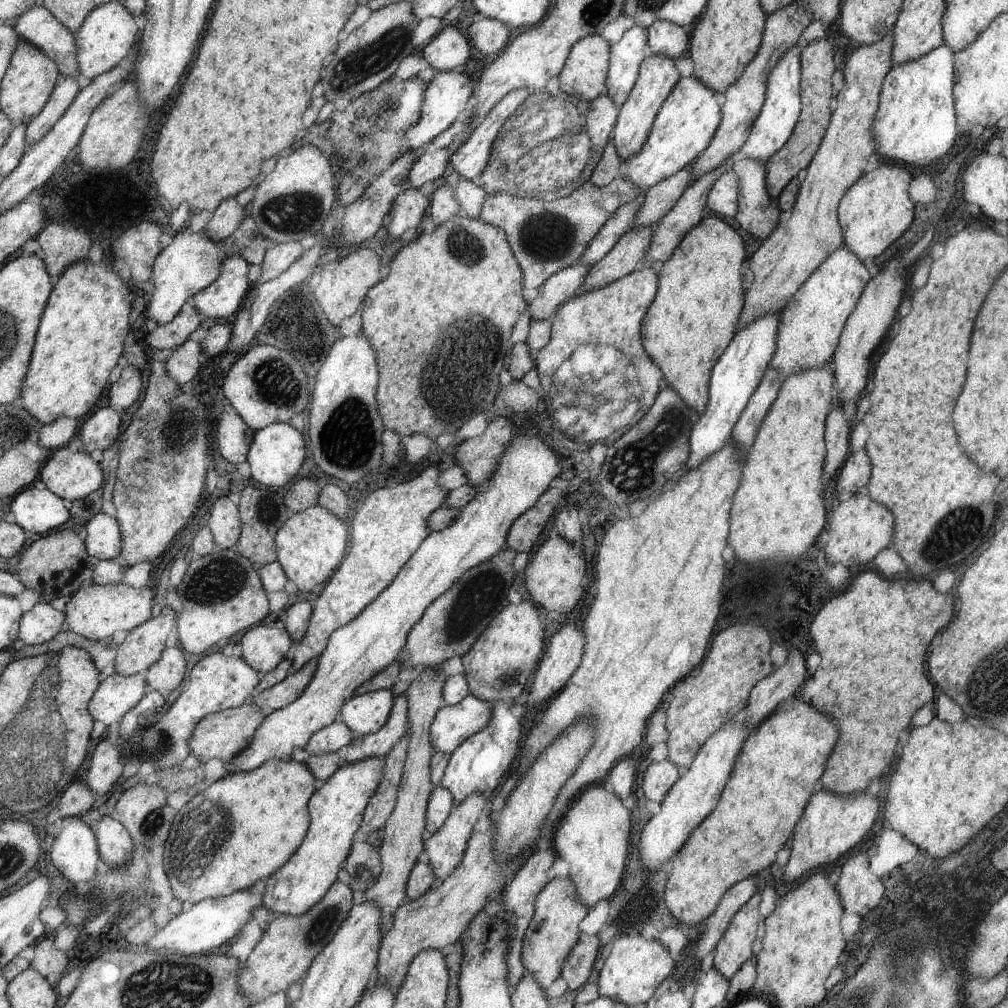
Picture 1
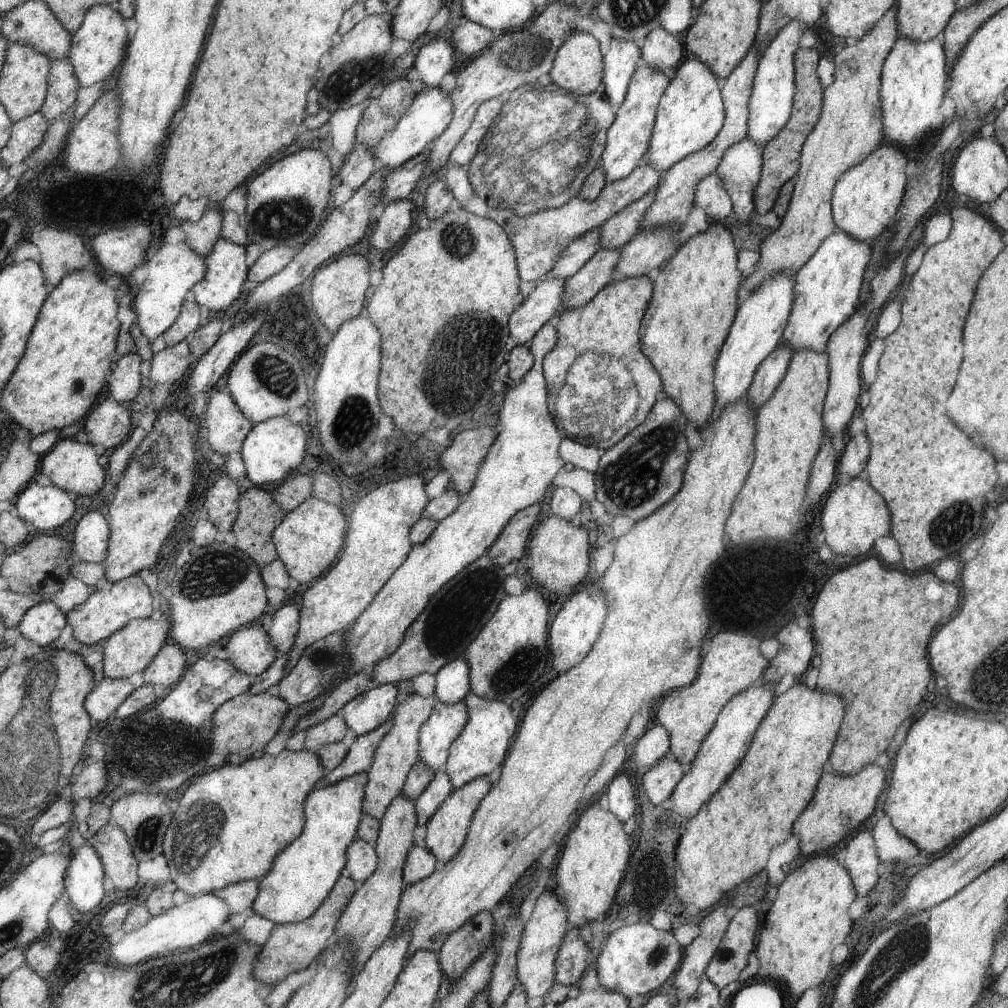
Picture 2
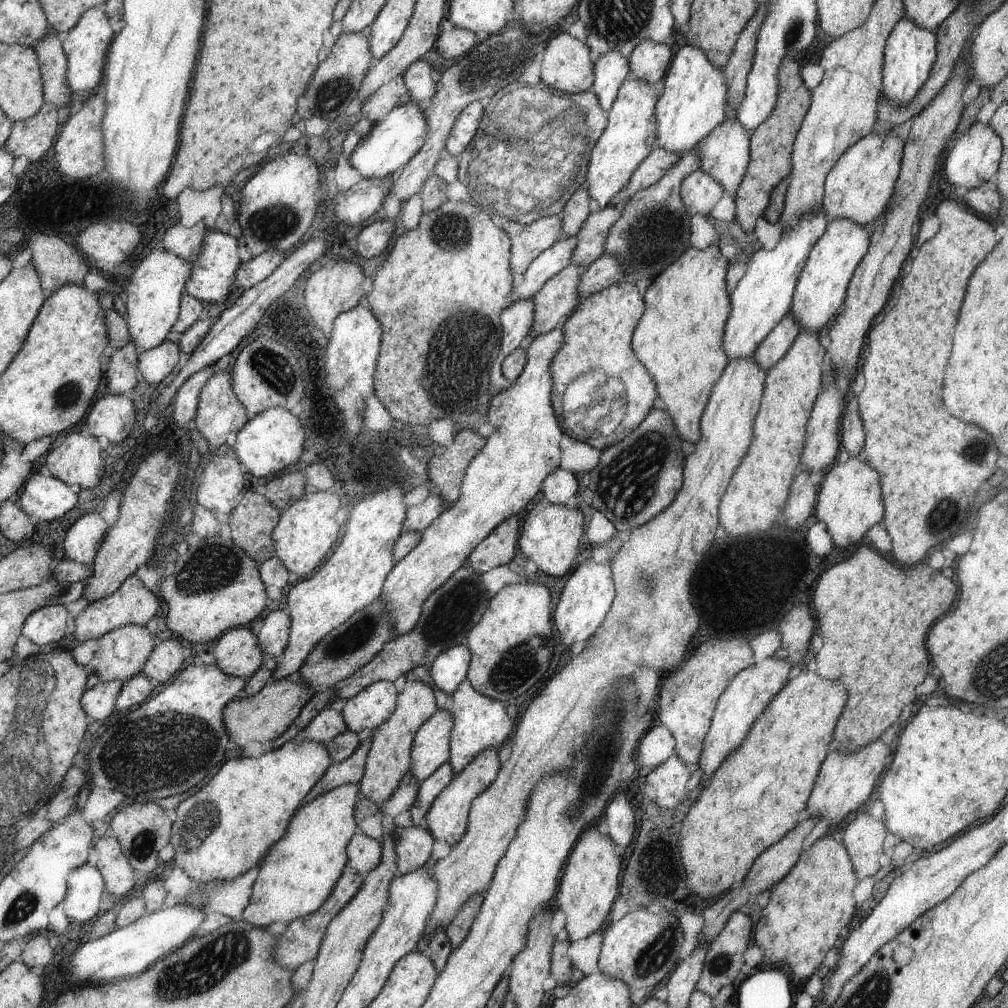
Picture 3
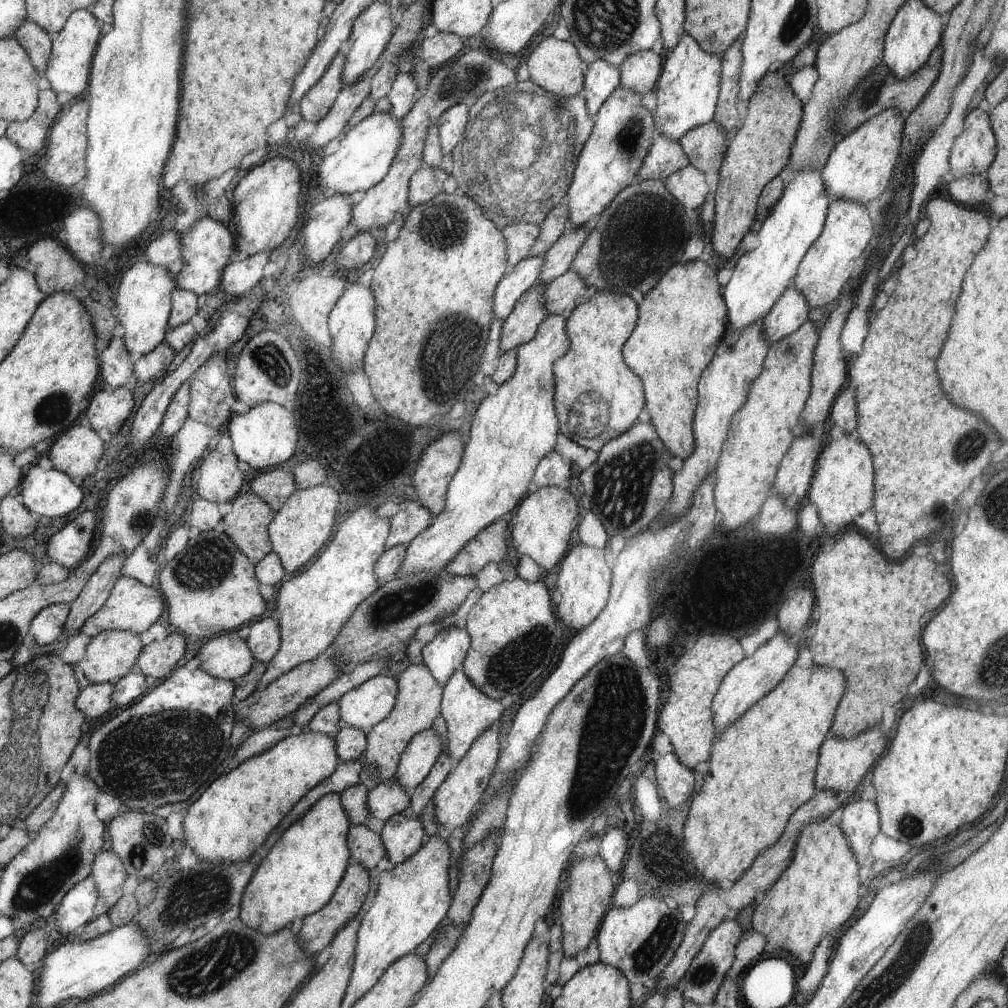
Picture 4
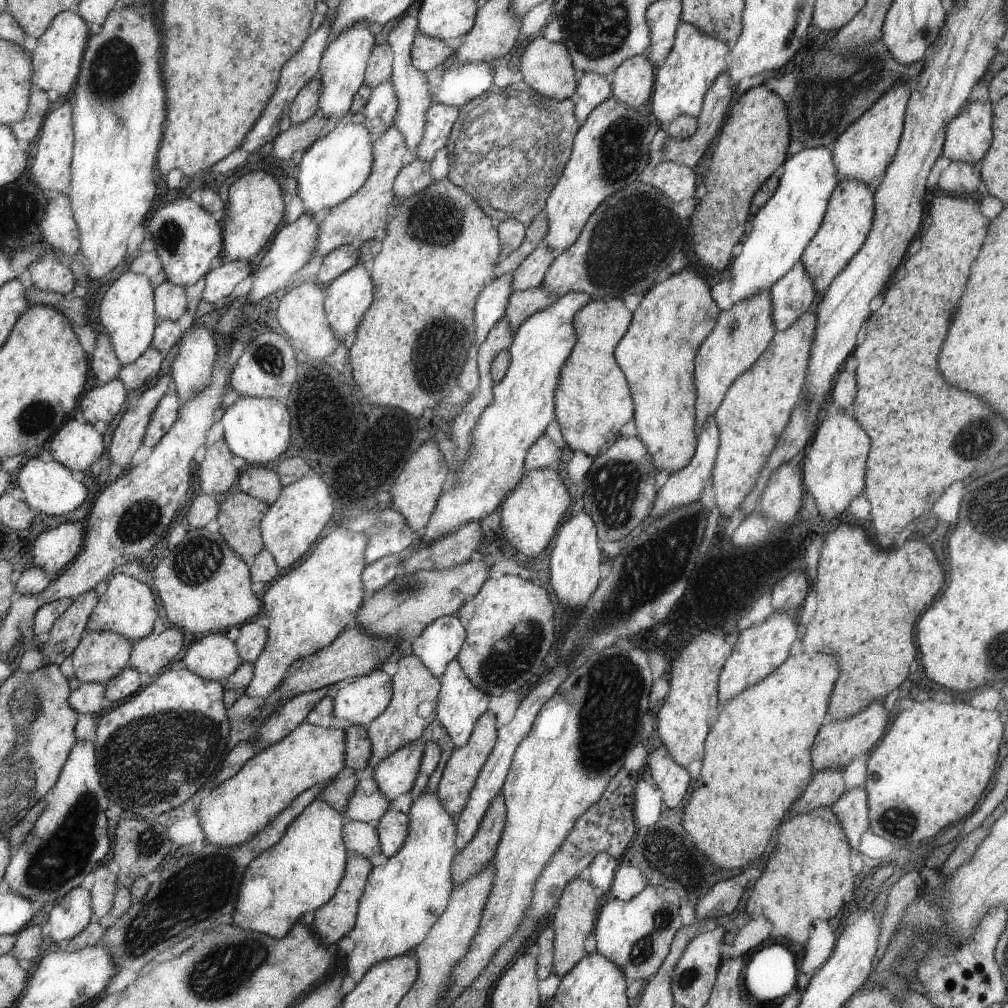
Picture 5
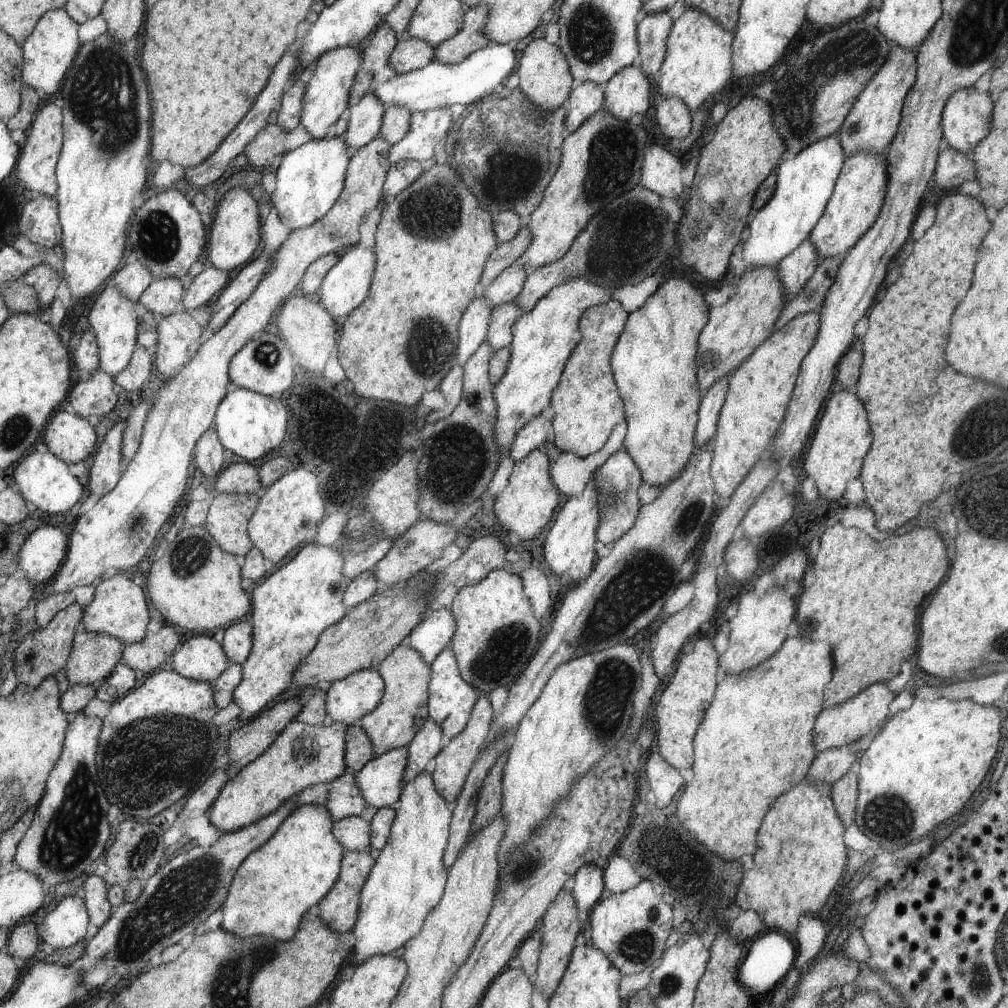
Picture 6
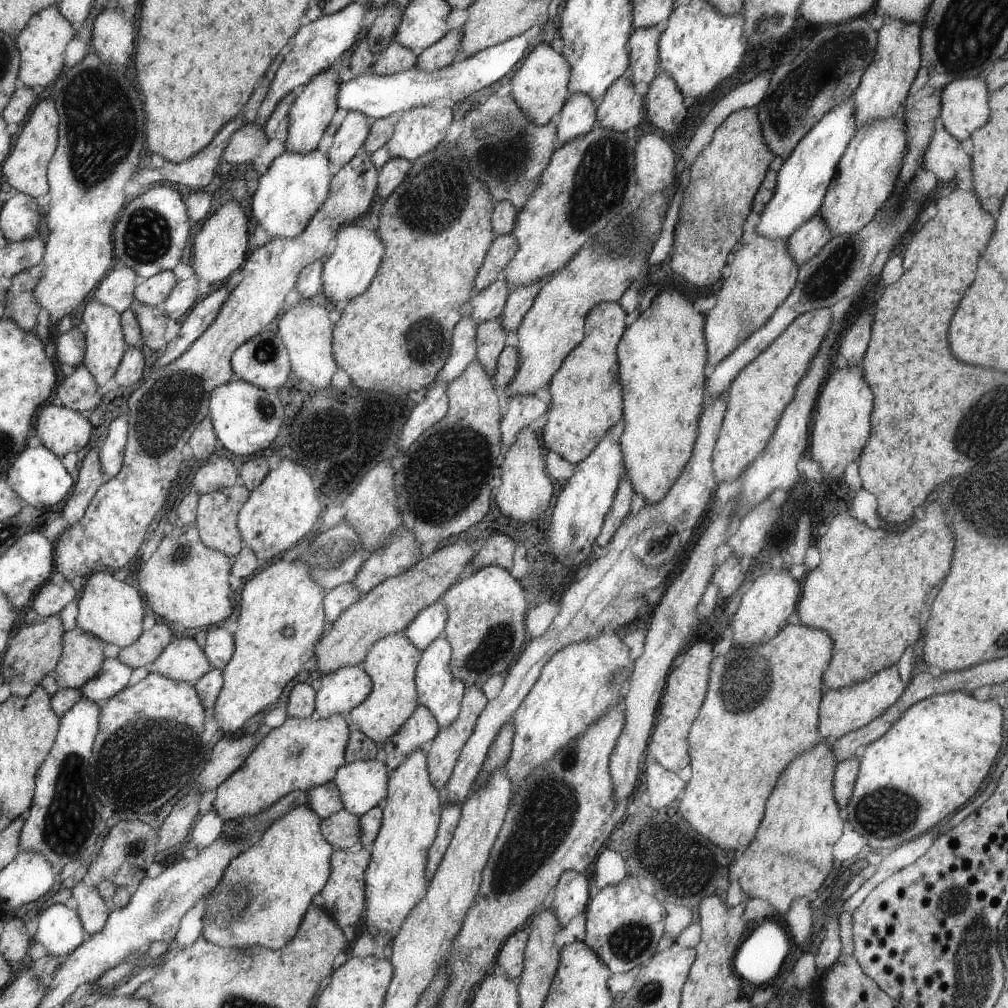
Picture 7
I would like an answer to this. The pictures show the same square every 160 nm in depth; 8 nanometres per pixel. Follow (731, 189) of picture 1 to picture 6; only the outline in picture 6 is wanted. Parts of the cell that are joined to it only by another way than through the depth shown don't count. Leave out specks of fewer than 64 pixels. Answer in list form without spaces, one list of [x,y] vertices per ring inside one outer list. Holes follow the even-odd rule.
[[[662,145],[646,147],[642,167],[642,186],[661,197],[678,199],[689,188],[683,180],[685,165]]]

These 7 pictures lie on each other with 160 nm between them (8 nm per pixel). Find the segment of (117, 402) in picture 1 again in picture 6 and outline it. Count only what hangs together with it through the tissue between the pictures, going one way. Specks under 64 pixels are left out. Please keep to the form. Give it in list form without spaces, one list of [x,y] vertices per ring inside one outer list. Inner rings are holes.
[[[89,328],[80,335],[70,337],[72,342],[73,359],[77,364],[81,380],[88,380],[99,368],[99,344],[94,331]]]

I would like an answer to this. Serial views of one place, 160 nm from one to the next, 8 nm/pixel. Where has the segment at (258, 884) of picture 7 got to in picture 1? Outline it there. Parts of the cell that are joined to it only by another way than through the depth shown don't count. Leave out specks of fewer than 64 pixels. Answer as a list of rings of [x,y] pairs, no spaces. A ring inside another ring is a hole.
[[[384,756],[366,758],[342,766],[309,800],[309,833],[297,852],[266,884],[262,905],[279,915],[300,916],[321,902],[337,878],[352,851],[353,840],[361,829],[366,808],[385,776]]]

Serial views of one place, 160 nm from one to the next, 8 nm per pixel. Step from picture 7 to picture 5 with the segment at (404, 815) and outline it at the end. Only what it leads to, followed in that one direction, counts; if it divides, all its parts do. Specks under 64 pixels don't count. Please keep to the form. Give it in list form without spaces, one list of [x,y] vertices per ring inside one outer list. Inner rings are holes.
[[[424,790],[416,800],[412,800],[408,818],[410,822],[404,846],[394,856],[388,857],[386,865],[373,866],[361,897],[357,927],[349,935],[356,943],[356,948],[350,954],[344,955],[346,975],[354,984],[358,984],[366,972],[380,960],[403,956],[406,952],[417,948],[432,931],[434,924],[438,923],[438,918],[446,911],[448,900],[452,899],[452,858],[458,852],[457,844],[454,844],[454,840],[457,840],[457,828],[454,828],[452,814],[446,812],[436,792]]]

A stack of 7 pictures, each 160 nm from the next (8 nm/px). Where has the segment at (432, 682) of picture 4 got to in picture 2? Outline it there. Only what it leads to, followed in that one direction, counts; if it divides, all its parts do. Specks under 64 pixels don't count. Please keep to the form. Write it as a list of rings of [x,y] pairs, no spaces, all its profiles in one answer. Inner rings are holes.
[[[416,693],[404,697],[406,700],[398,706],[394,713],[393,728],[382,739],[377,748],[373,766],[368,772],[369,782],[365,792],[364,814],[379,821],[388,810],[389,804],[402,794],[409,772],[416,766],[420,758],[420,730],[429,716],[433,714],[433,697],[427,699]]]

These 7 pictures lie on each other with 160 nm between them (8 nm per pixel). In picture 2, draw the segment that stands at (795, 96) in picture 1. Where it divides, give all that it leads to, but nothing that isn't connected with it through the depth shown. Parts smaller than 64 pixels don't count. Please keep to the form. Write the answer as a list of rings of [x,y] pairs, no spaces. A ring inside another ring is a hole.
[[[791,21],[768,44],[759,59],[759,68],[753,81],[748,104],[747,137],[751,142],[761,145],[762,148],[770,143],[770,140],[773,140],[790,121],[796,93],[794,56],[800,48],[799,41],[803,25],[799,21]]]

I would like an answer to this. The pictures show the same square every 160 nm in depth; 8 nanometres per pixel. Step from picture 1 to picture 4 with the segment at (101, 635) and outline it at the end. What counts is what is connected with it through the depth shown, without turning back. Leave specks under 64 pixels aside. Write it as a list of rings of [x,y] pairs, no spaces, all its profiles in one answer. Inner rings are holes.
[[[121,576],[117,584],[114,584],[108,602],[100,608],[99,612],[86,620],[81,632],[90,639],[103,631],[128,631],[140,635],[144,630],[148,630],[162,614],[164,614],[164,602],[156,590],[152,590],[148,585],[144,586],[134,578]],[[52,604],[30,624],[29,633],[40,646],[54,642],[64,632],[64,622],[69,617],[68,608],[70,606],[66,604]]]

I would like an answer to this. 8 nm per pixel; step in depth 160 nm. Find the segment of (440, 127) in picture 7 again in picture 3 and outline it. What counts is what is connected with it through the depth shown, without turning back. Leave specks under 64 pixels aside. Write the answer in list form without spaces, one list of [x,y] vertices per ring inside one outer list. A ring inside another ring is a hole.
[[[477,101],[466,106],[464,111],[458,114],[457,124],[454,124],[453,132],[450,132],[449,140],[446,140],[446,150],[449,154],[460,157],[476,138],[476,130],[482,122],[484,106],[486,105],[482,101]]]

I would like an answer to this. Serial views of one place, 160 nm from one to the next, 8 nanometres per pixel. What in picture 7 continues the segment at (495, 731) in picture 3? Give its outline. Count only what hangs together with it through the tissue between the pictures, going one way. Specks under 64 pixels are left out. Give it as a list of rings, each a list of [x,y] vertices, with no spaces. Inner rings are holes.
[[[445,636],[438,637],[422,651],[421,662],[416,672],[418,702],[431,710],[440,729],[447,729],[461,714],[462,702],[468,688],[452,674],[451,656],[449,639]]]

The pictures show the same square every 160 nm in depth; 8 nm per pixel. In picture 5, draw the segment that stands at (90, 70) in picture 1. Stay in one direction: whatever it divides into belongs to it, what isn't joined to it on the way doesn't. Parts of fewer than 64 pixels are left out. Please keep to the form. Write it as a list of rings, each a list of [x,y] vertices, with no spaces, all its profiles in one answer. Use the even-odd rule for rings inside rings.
[[[65,11],[54,16],[50,22],[50,28],[36,40],[36,47],[30,46],[33,57],[33,85],[38,86],[44,92],[55,90],[64,94],[70,94],[74,84],[81,75],[82,60],[85,57],[86,42],[90,38],[88,26],[84,24],[78,13]]]

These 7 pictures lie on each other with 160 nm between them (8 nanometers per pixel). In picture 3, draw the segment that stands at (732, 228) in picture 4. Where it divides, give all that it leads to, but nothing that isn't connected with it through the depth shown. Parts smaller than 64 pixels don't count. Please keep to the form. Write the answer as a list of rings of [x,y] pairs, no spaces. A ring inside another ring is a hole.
[[[790,56],[782,60],[778,68],[776,108],[770,112],[768,120],[758,124],[758,128],[749,135],[750,162],[742,178],[742,184],[738,184],[738,190],[734,196],[736,205],[734,222],[748,235],[755,230],[758,218],[763,216],[770,224],[774,224],[780,220],[783,212],[789,184],[786,178],[792,171],[791,157],[794,140],[811,104],[810,90],[804,86],[800,70],[798,60]]]

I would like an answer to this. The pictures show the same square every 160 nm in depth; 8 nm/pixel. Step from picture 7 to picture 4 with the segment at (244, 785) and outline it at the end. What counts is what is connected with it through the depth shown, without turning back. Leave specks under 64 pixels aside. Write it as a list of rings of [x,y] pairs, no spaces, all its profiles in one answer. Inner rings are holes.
[[[349,725],[342,728],[335,738],[306,728],[296,736],[280,740],[273,748],[244,760],[238,768],[234,768],[226,776],[220,776],[218,780],[214,780],[214,784],[210,784],[210,787],[202,792],[202,796],[192,802],[183,822],[188,840],[185,846],[192,848],[197,858],[208,860],[208,862],[248,861],[254,852],[271,840],[272,833],[277,831],[282,820],[285,820],[285,817],[311,790],[329,779],[337,771],[341,762],[361,760],[366,750],[367,735],[362,730]]]

